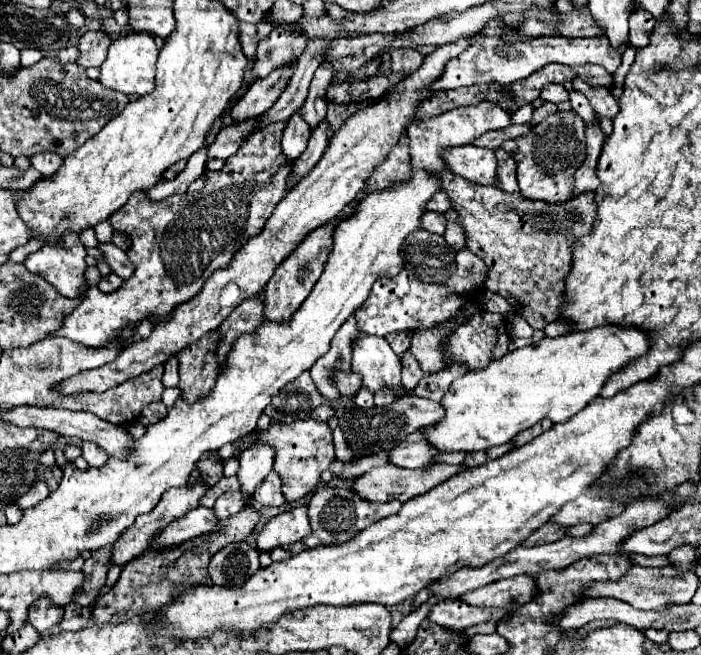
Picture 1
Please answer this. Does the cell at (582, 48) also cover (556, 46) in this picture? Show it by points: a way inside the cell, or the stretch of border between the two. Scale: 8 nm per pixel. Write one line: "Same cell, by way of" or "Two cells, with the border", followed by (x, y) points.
Same cell, by way of (569, 51)

